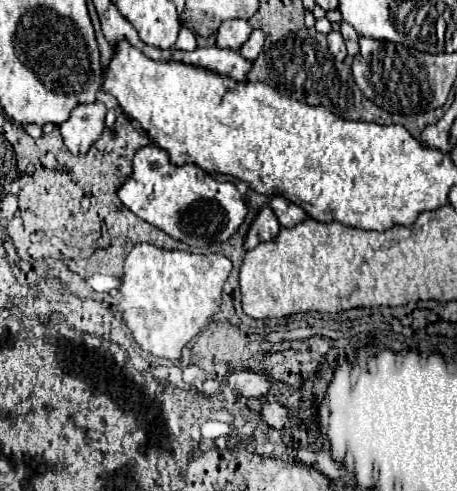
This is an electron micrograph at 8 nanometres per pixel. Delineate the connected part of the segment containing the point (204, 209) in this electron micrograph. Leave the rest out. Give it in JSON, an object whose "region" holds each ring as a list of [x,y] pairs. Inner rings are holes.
{"region":[[[149,144],[145,148],[139,148],[133,156],[133,172],[131,176],[123,182],[123,186],[117,190],[117,198],[121,200],[121,204],[125,208],[129,208],[135,216],[139,216],[141,220],[149,222],[151,226],[157,226],[159,230],[163,230],[167,236],[185,242],[187,246],[211,246],[217,242],[225,242],[231,238],[231,234],[239,228],[239,224],[243,222],[247,208],[245,208],[245,200],[243,194],[237,190],[235,184],[231,182],[219,182],[215,180],[211,174],[203,172],[199,166],[195,164],[185,164],[185,166],[173,166],[167,160],[167,152],[163,152],[161,148]]]}

